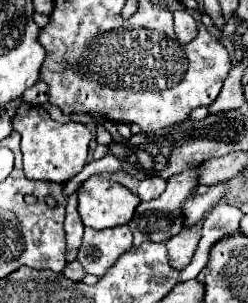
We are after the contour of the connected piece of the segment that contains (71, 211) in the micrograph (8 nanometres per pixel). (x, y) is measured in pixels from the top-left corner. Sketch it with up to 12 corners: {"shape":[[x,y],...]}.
{"shape":[[78,191],[68,197],[64,227],[66,261],[74,261],[82,243]]}

